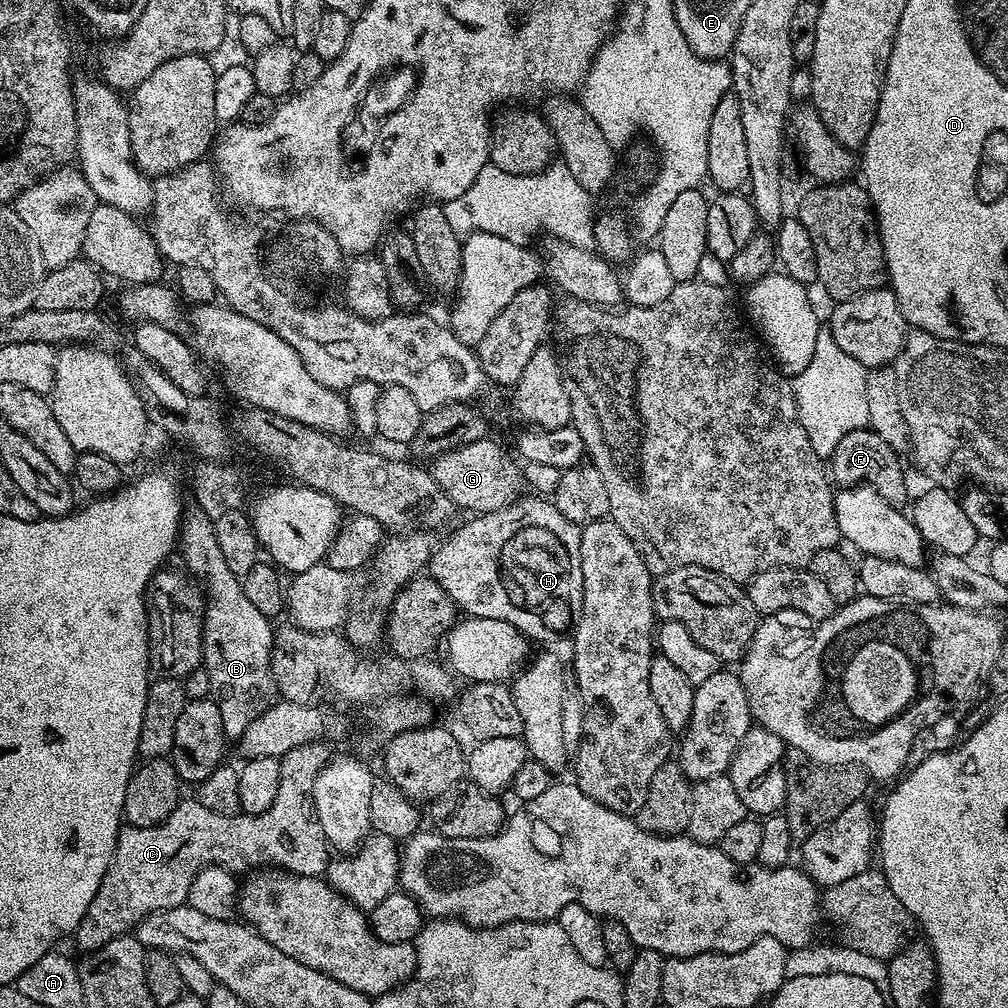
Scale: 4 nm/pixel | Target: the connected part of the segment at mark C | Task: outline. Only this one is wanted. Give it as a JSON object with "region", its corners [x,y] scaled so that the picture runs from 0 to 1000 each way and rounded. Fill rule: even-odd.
{"region":[[[311,736],[308,738],[301,738],[292,744],[288,744],[285,748],[277,751],[278,763],[280,764],[280,772],[276,772],[276,792],[272,792],[268,804],[260,804],[260,808],[252,808],[251,810],[243,810],[241,808],[236,810],[225,810],[224,808],[212,808],[212,804],[207,804],[206,801],[200,800],[197,793],[187,792],[180,793],[179,798],[169,808],[169,812],[165,812],[160,817],[153,819],[133,819],[129,816],[124,816],[119,822],[117,831],[115,832],[115,842],[111,848],[109,859],[105,863],[105,867],[101,871],[101,875],[97,879],[97,887],[93,887],[93,895],[89,895],[89,899],[85,903],[85,907],[81,911],[81,915],[76,919],[73,926],[73,934],[79,940],[83,940],[84,945],[95,943],[95,941],[105,938],[105,935],[109,935],[115,929],[128,928],[134,922],[135,918],[141,916],[149,907],[160,905],[161,903],[169,903],[170,901],[177,901],[187,896],[187,888],[188,887],[188,879],[192,875],[192,871],[202,861],[208,857],[214,857],[217,861],[224,861],[231,867],[246,867],[251,863],[261,863],[267,859],[276,861],[284,865],[291,865],[293,869],[316,869],[320,870],[325,864],[327,856],[327,838],[325,832],[321,830],[319,819],[313,811],[313,805],[310,799],[310,785],[312,784],[312,776],[315,772],[315,768],[320,764],[321,759],[325,757],[327,747],[321,736]]]}

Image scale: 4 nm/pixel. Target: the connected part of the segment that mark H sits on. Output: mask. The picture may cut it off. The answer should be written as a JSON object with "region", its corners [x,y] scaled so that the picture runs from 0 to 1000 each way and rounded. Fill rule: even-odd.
{"region":[[[528,494],[532,496],[513,495],[512,499],[504,500],[500,504],[495,504],[492,508],[482,508],[473,511],[472,516],[465,520],[460,520],[445,536],[440,536],[432,541],[429,555],[425,557],[423,563],[430,575],[442,585],[442,589],[448,594],[449,600],[456,603],[465,612],[474,613],[494,613],[506,617],[519,631],[524,632],[525,636],[532,635],[552,635],[560,626],[563,628],[568,622],[569,612],[577,605],[577,554],[575,553],[575,526],[576,521],[565,518],[565,514],[561,514],[559,510],[554,510],[554,506],[548,501],[547,495]]]}

